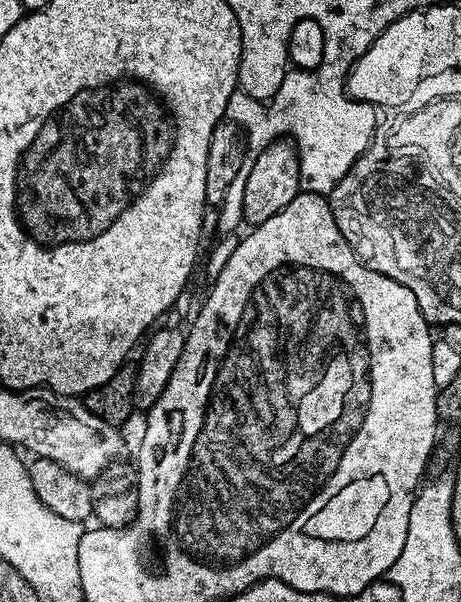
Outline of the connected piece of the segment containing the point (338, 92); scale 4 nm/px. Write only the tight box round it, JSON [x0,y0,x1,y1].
[225,30,375,179]

